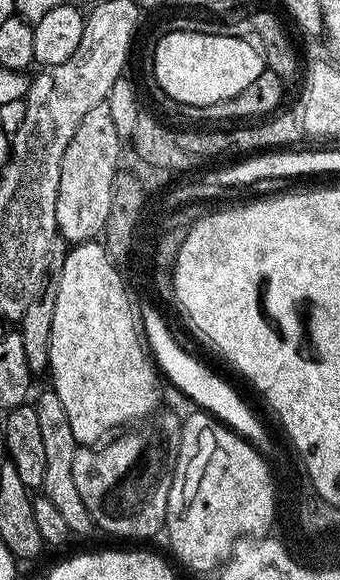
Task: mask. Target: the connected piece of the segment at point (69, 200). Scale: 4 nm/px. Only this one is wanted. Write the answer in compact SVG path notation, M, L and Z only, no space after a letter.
M106 103L95 105L80 121L64 161L60 161L60 189L56 193L56 225L67 244L97 240L105 232L108 213L112 213L114 170L124 154L124 140L112 125Z

